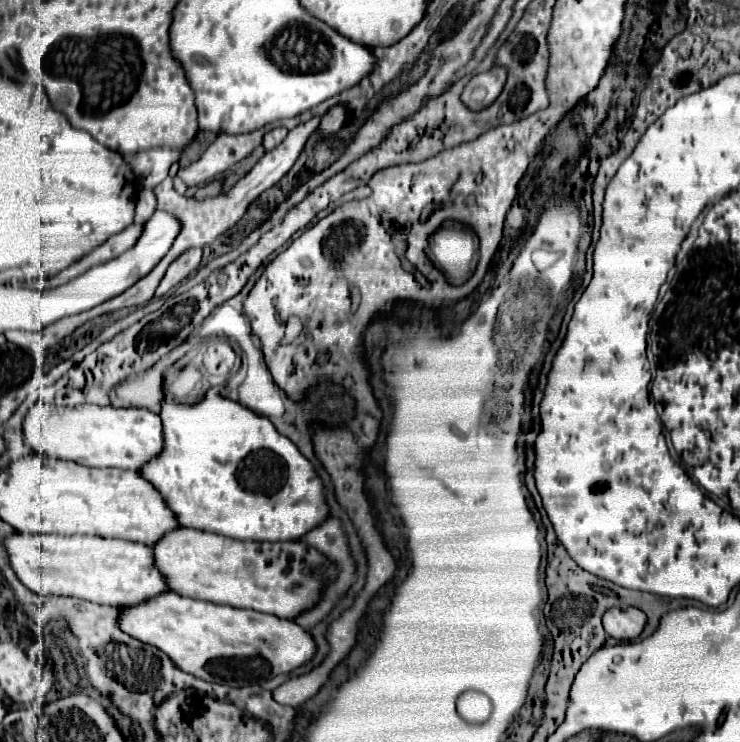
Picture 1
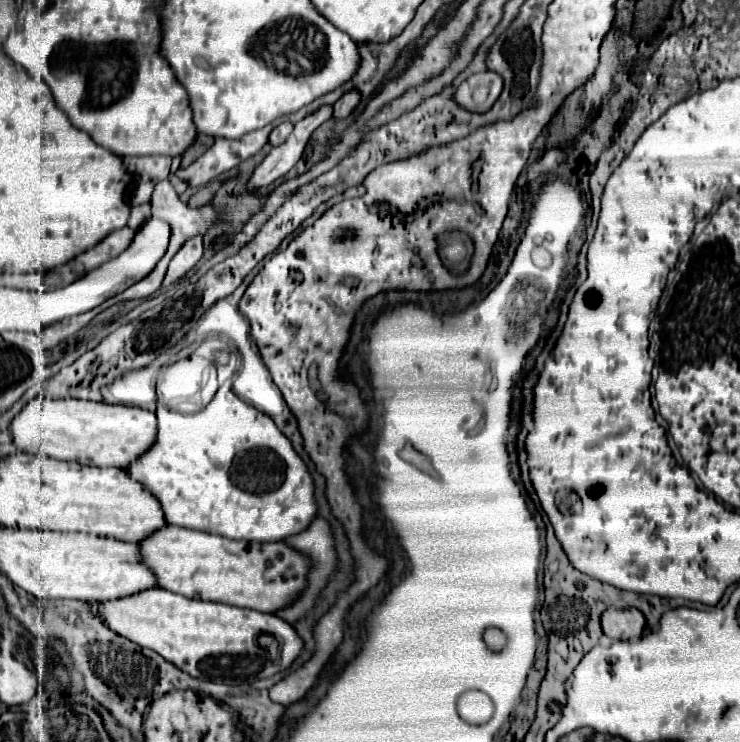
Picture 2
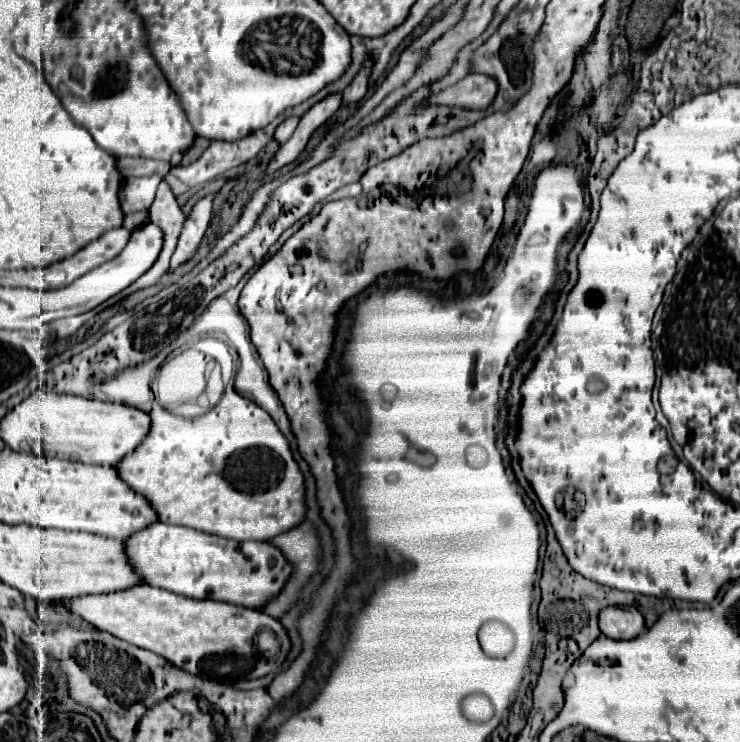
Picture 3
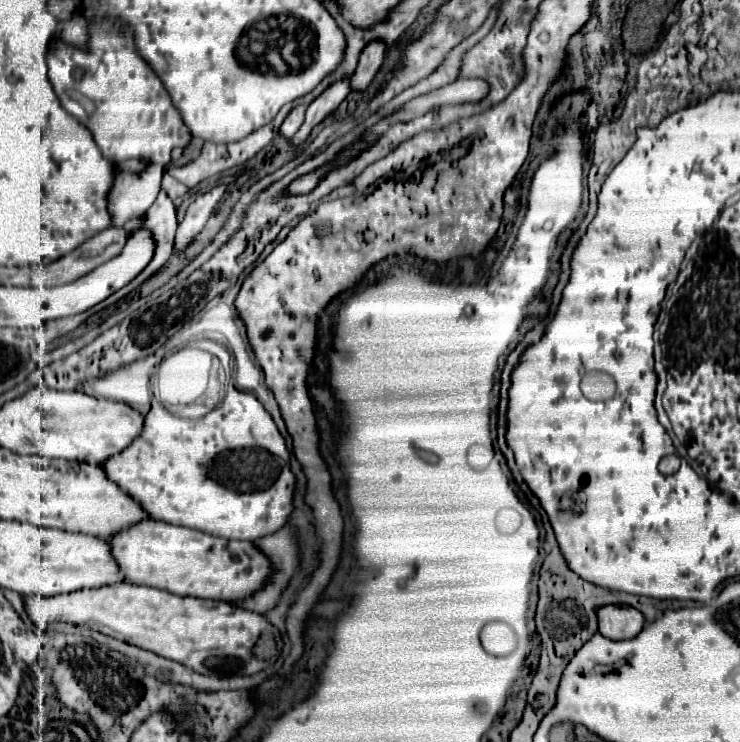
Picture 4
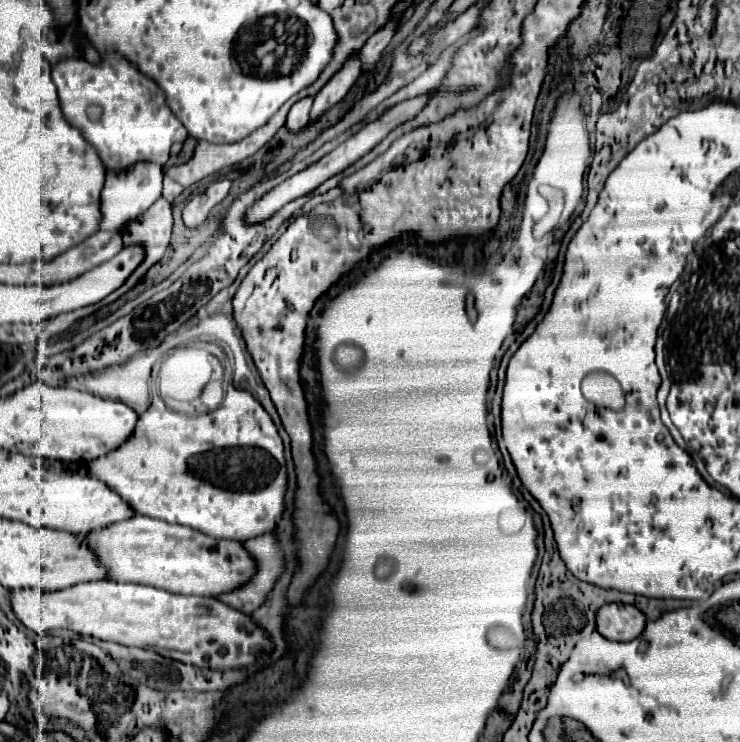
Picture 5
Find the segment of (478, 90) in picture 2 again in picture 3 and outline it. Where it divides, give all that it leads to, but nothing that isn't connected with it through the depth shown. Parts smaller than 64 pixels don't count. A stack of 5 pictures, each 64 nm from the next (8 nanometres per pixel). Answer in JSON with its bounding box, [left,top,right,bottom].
[430,74,496,110]

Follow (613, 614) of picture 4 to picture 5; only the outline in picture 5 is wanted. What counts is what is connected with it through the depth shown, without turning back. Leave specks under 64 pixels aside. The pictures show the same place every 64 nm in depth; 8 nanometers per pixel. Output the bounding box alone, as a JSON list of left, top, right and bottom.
[596,604,646,640]

